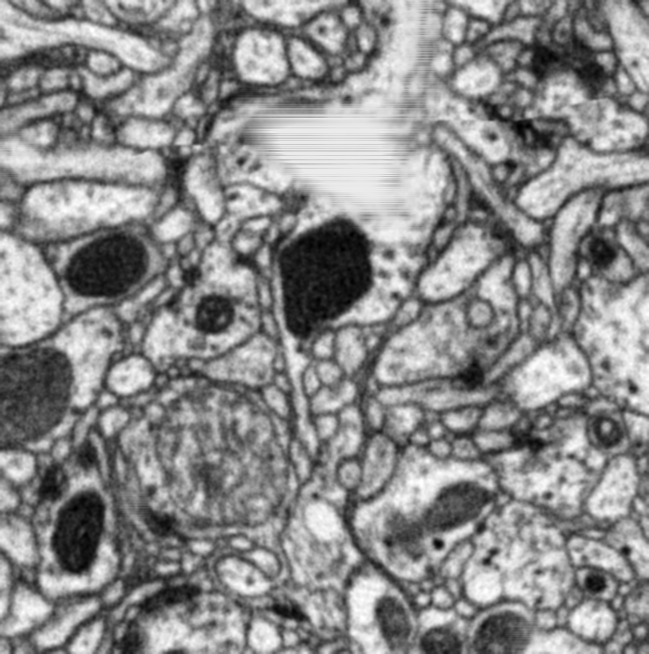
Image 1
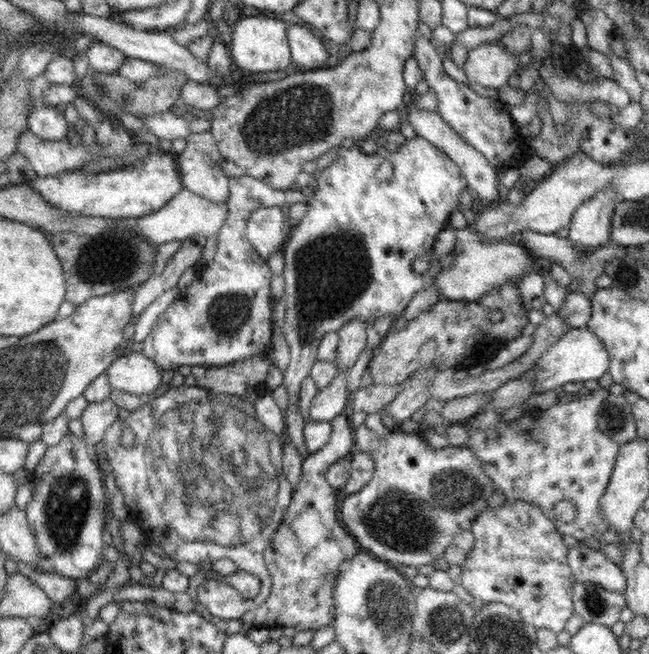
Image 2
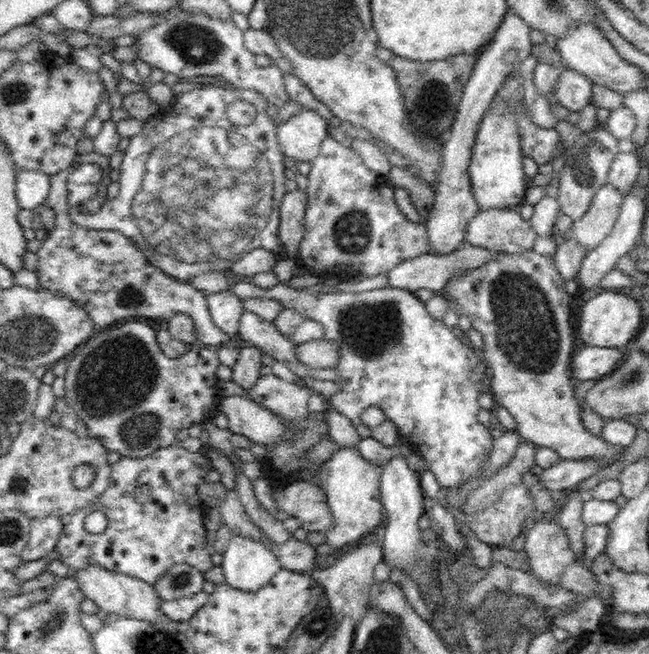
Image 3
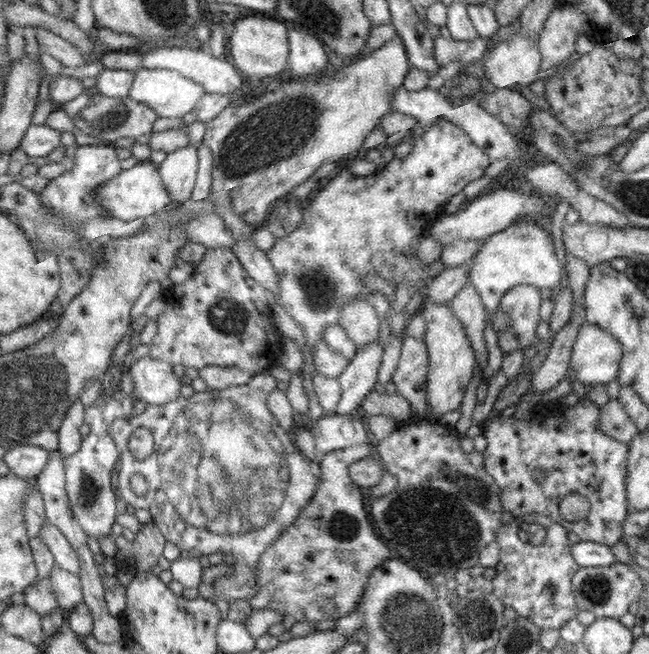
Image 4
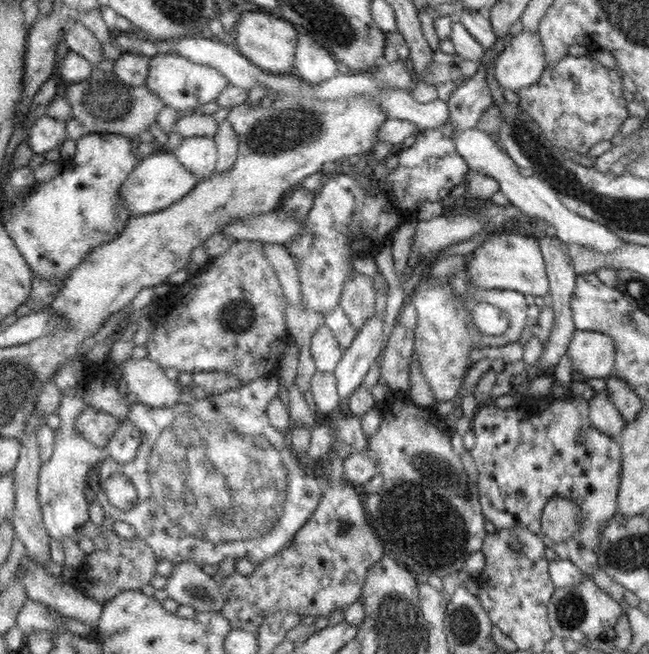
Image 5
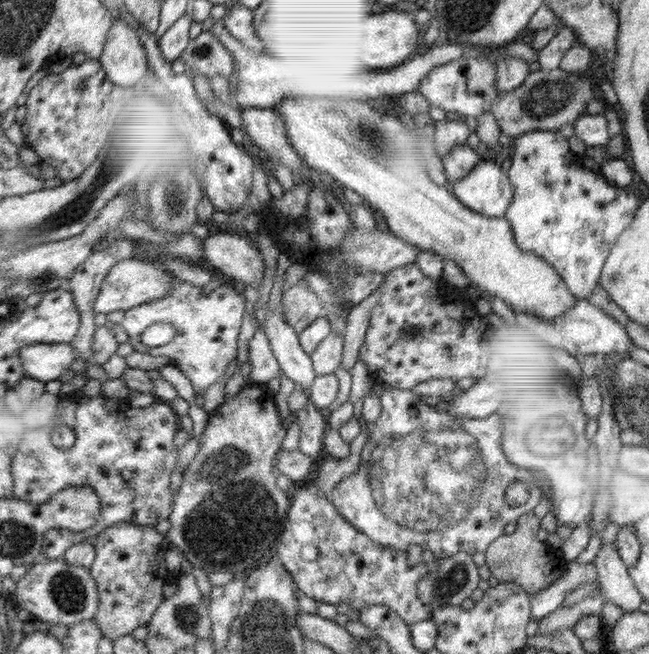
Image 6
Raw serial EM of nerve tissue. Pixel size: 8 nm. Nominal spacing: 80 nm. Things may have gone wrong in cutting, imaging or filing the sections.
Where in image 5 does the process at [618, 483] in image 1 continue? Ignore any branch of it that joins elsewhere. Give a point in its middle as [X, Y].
[639, 485]

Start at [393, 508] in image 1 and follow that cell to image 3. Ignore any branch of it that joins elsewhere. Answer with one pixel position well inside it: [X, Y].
[130, 395]

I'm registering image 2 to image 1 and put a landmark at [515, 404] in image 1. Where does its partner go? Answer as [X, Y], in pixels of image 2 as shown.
[517, 392]

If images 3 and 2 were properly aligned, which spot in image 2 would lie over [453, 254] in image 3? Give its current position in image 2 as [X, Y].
[239, 203]

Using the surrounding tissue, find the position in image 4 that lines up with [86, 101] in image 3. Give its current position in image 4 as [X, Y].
[155, 593]

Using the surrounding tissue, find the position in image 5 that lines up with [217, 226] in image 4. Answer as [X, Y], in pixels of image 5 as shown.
[230, 217]

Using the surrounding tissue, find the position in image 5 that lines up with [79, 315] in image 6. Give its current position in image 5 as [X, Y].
[568, 300]

